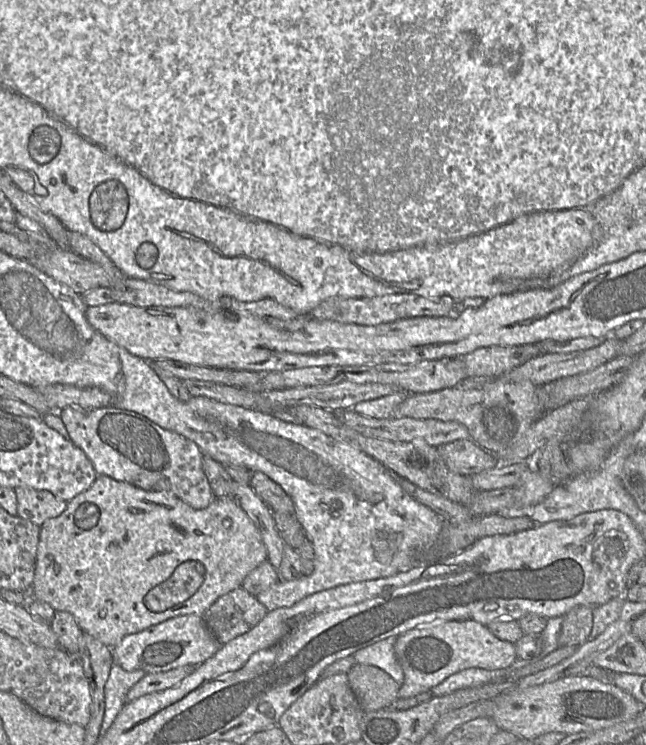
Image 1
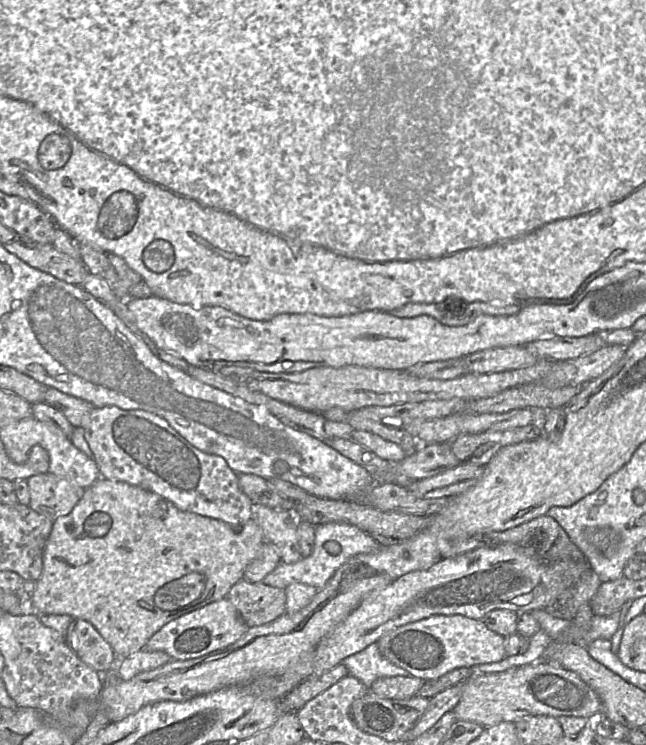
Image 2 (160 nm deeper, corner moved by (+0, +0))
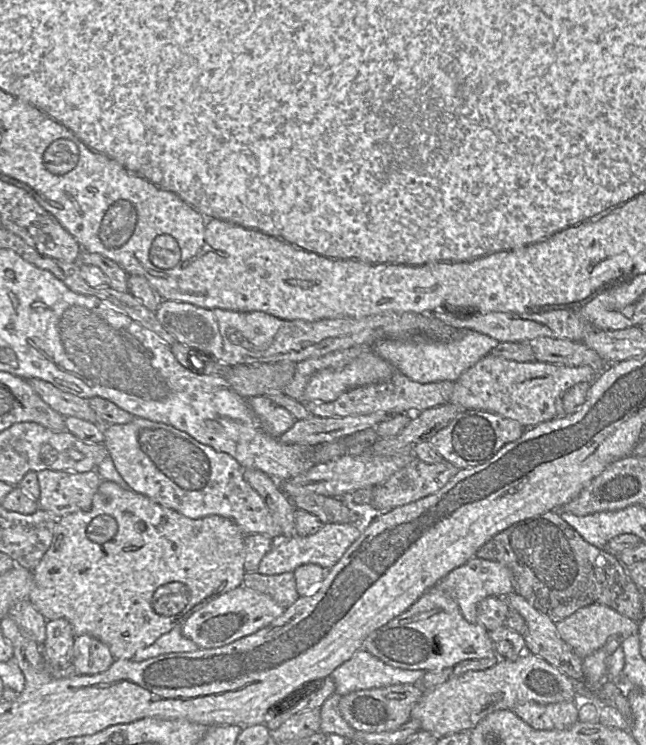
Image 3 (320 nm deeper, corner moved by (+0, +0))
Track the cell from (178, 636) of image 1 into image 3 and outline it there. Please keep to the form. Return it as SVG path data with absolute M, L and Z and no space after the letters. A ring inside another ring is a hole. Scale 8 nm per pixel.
M241 585L191 614L180 628L182 634L192 640L198 649L219 648L268 626L284 611L269 595Z

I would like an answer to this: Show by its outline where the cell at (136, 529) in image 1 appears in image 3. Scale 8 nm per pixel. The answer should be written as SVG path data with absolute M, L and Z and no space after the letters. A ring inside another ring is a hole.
M102 480L89 510L74 512L57 519L52 543L33 570L33 585L27 600L47 621L66 619L71 624L75 637L91 635L106 644L115 659L130 660L137 650L152 645L174 627L180 627L191 614L203 608L207 603L242 585L246 574L244 569L245 536L246 534L234 522L225 517L187 518L131 489L124 489L114 482Z

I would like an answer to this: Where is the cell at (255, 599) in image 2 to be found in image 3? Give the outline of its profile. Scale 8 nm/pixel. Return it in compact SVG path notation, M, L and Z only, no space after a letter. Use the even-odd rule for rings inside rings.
M257 572L246 573L242 586L269 595L285 610L299 598L294 572L278 575L262 575Z

